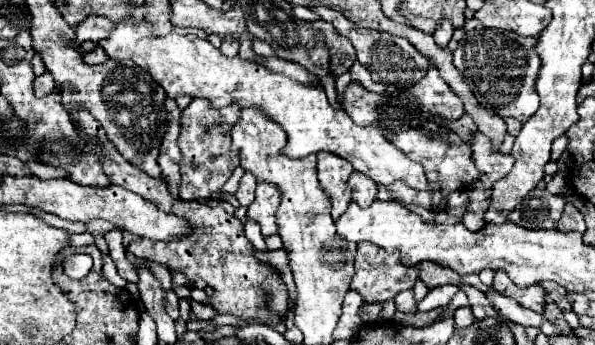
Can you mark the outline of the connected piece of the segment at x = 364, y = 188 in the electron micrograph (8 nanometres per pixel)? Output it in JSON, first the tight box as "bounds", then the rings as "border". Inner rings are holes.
{"bounds":[350,172,378,206],"border":[[[354,172],[350,176],[350,188],[352,188],[352,200],[358,204],[358,206],[370,206],[374,200],[376,200],[376,192],[378,192],[378,186],[370,180],[370,178],[364,178],[362,174]]]}

